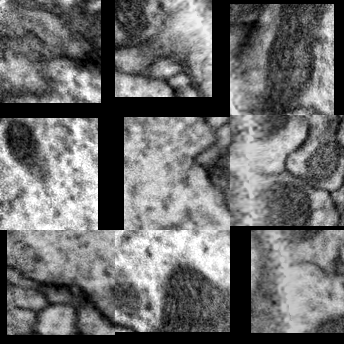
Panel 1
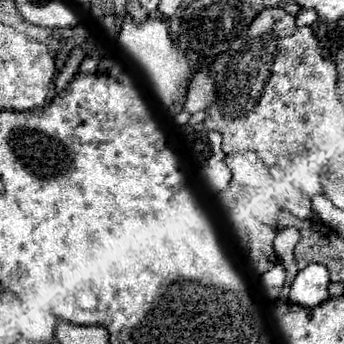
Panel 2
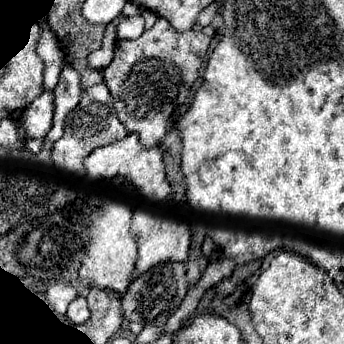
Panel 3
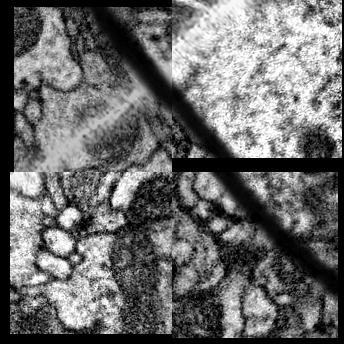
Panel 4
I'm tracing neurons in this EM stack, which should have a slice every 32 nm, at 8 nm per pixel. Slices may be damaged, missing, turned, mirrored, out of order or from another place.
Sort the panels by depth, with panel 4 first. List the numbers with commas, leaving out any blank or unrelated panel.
4, 1, 3, 2

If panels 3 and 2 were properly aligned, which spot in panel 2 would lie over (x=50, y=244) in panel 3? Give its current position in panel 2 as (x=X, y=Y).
(x=204, y=31)

